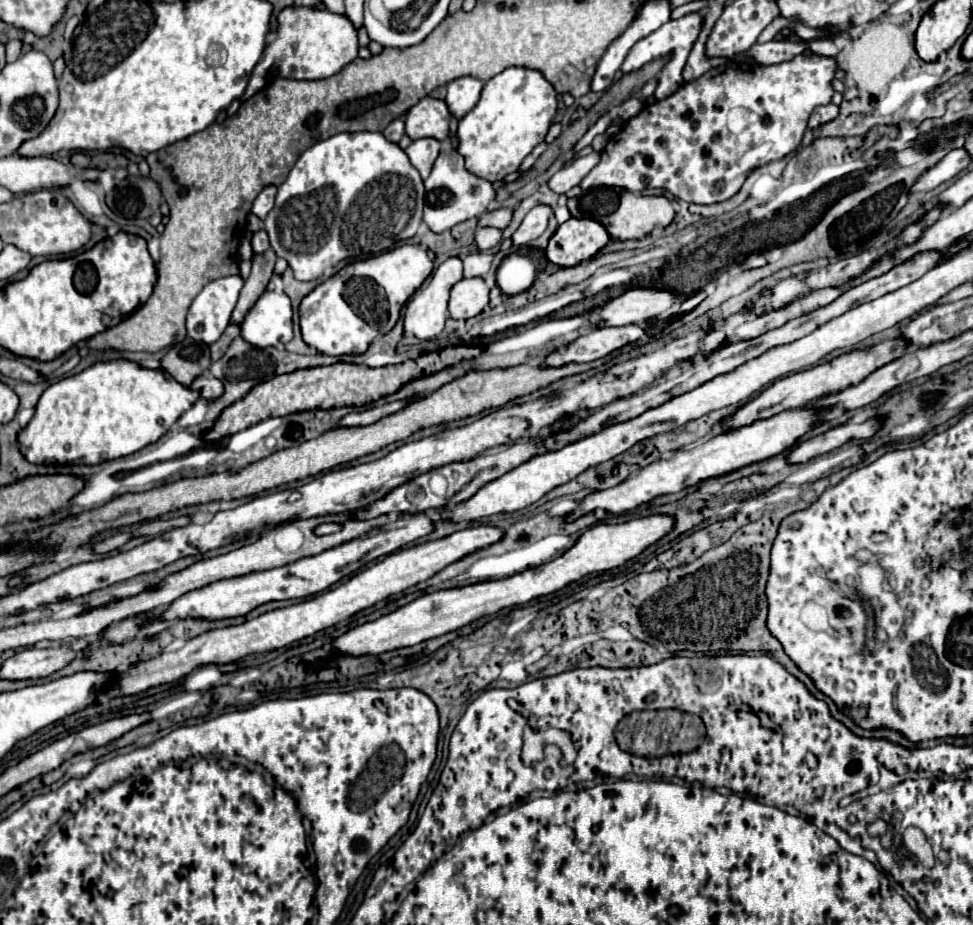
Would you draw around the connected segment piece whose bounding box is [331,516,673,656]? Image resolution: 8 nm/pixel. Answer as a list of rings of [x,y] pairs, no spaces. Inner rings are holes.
[[[647,516],[647,518],[635,518],[623,524],[597,524],[587,528],[577,542],[559,558],[529,568],[525,572],[519,572],[509,578],[501,580],[487,580],[477,584],[467,584],[459,588],[439,590],[433,594],[425,594],[373,622],[365,622],[361,626],[351,628],[343,636],[335,638],[331,642],[331,648],[337,654],[345,656],[365,656],[365,654],[383,654],[405,646],[415,646],[419,642],[425,642],[429,638],[443,636],[447,632],[453,632],[461,626],[471,624],[473,620],[479,620],[487,614],[495,614],[503,608],[525,604],[533,598],[557,592],[565,588],[567,584],[591,574],[591,572],[605,572],[617,566],[623,566],[627,560],[635,558],[639,552],[643,552],[649,544],[657,542],[661,536],[665,536],[673,528],[671,516]],[[429,606],[439,606],[435,612],[429,614]]]

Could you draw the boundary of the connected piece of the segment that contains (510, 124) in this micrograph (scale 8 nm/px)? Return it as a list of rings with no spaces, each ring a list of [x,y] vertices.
[[[507,68],[501,74],[493,76],[483,86],[481,98],[475,104],[475,108],[459,120],[457,152],[465,158],[465,168],[471,174],[475,174],[479,178],[485,178],[489,182],[503,180],[507,174],[517,172],[521,162],[531,154],[531,150],[539,142],[545,140],[545,136],[549,132],[549,126],[553,122],[553,116],[555,116],[555,108],[557,108],[557,92],[545,80],[545,76],[541,72],[529,70],[529,68]]]

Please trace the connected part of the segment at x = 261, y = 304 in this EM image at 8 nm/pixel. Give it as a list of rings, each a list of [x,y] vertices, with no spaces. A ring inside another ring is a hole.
[[[265,290],[239,324],[241,336],[245,342],[259,348],[287,344],[293,338],[291,316],[289,296],[283,292]]]

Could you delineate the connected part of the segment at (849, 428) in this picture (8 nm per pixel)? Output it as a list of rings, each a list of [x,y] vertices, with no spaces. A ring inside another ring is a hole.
[[[869,418],[861,424],[853,424],[847,422],[843,426],[831,428],[829,432],[823,432],[819,436],[813,436],[797,446],[793,446],[787,454],[787,464],[801,464],[801,462],[809,462],[815,456],[827,454],[839,446],[843,446],[847,440],[851,438],[869,438],[879,430],[881,422],[877,418]]]

